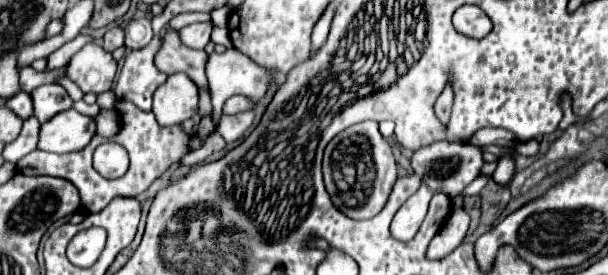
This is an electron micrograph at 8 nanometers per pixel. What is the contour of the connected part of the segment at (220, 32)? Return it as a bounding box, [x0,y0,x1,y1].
[211,26,233,48]

